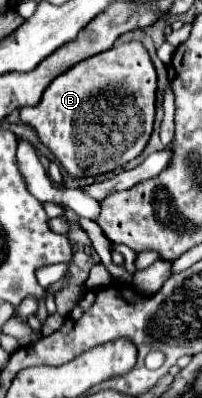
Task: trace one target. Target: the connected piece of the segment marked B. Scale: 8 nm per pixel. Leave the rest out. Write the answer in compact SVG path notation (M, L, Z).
M140 41L116 45L58 75L40 105L22 107L22 123L36 129L68 175L96 177L132 161L146 147L154 123L156 71Z

